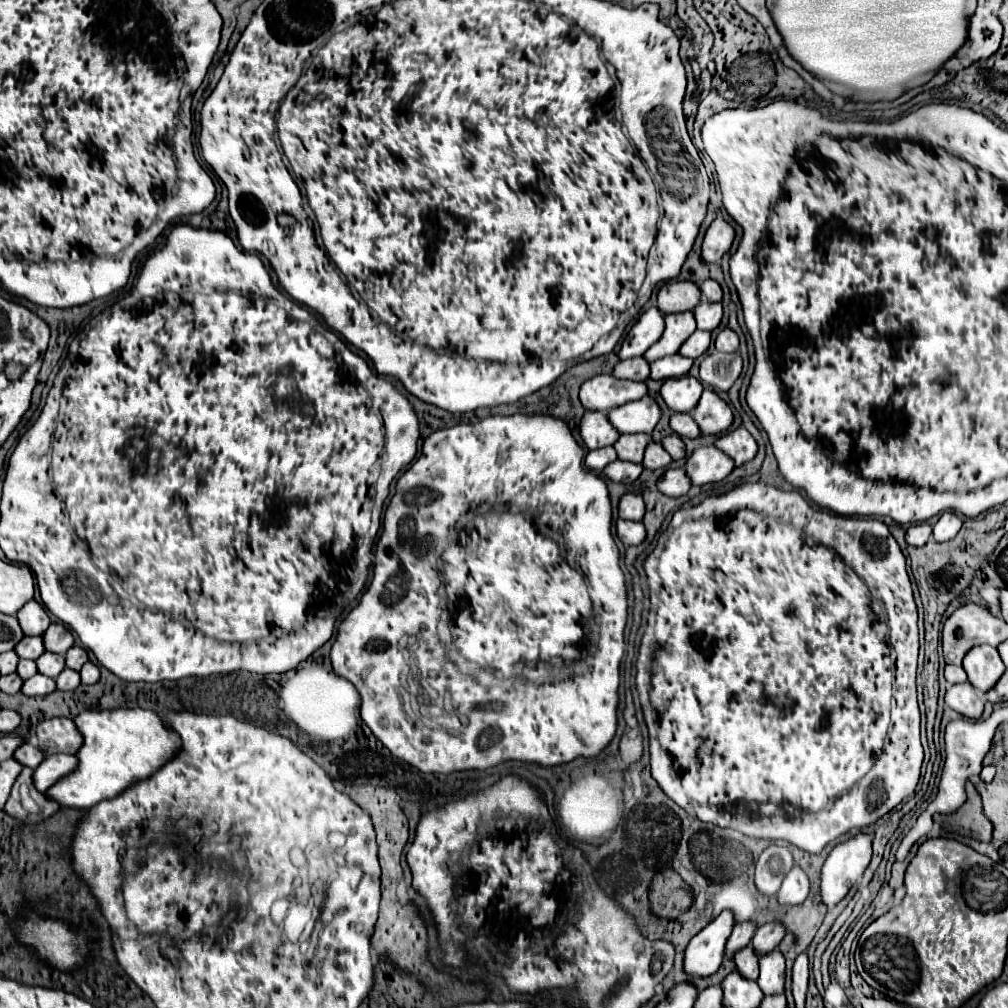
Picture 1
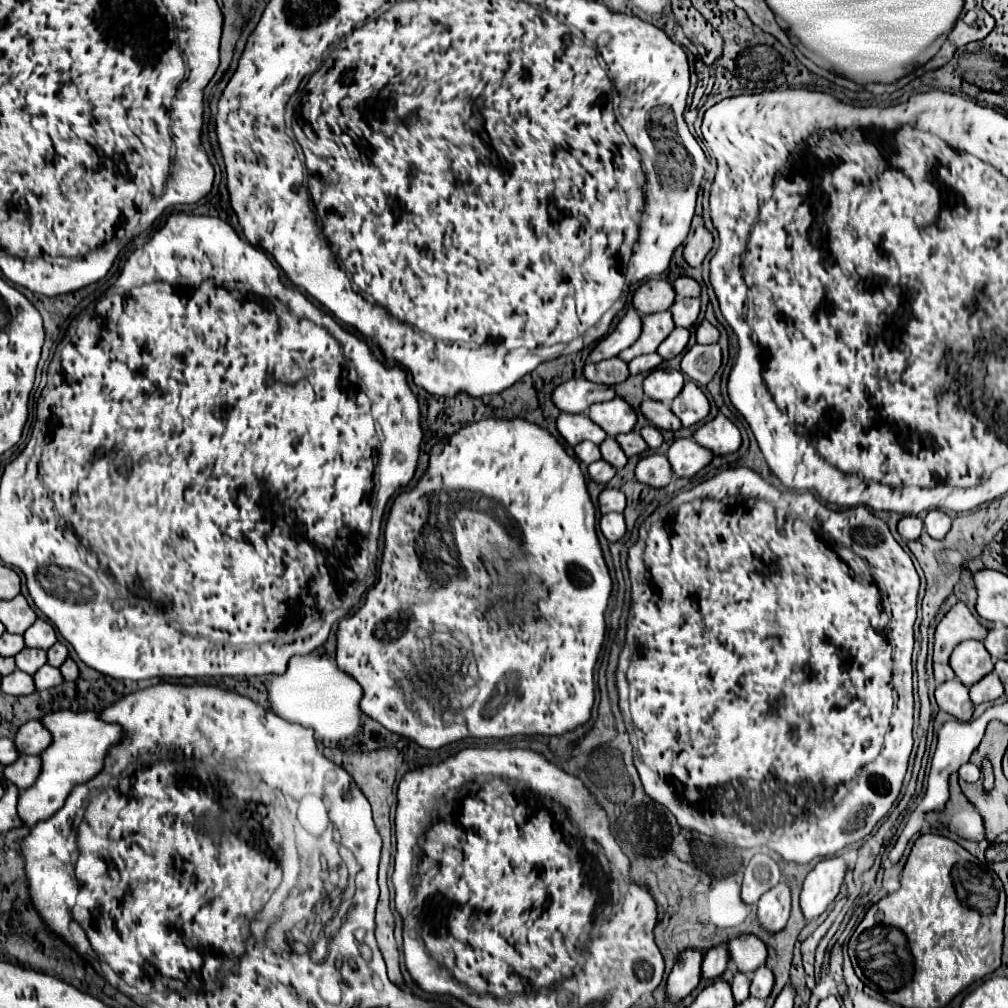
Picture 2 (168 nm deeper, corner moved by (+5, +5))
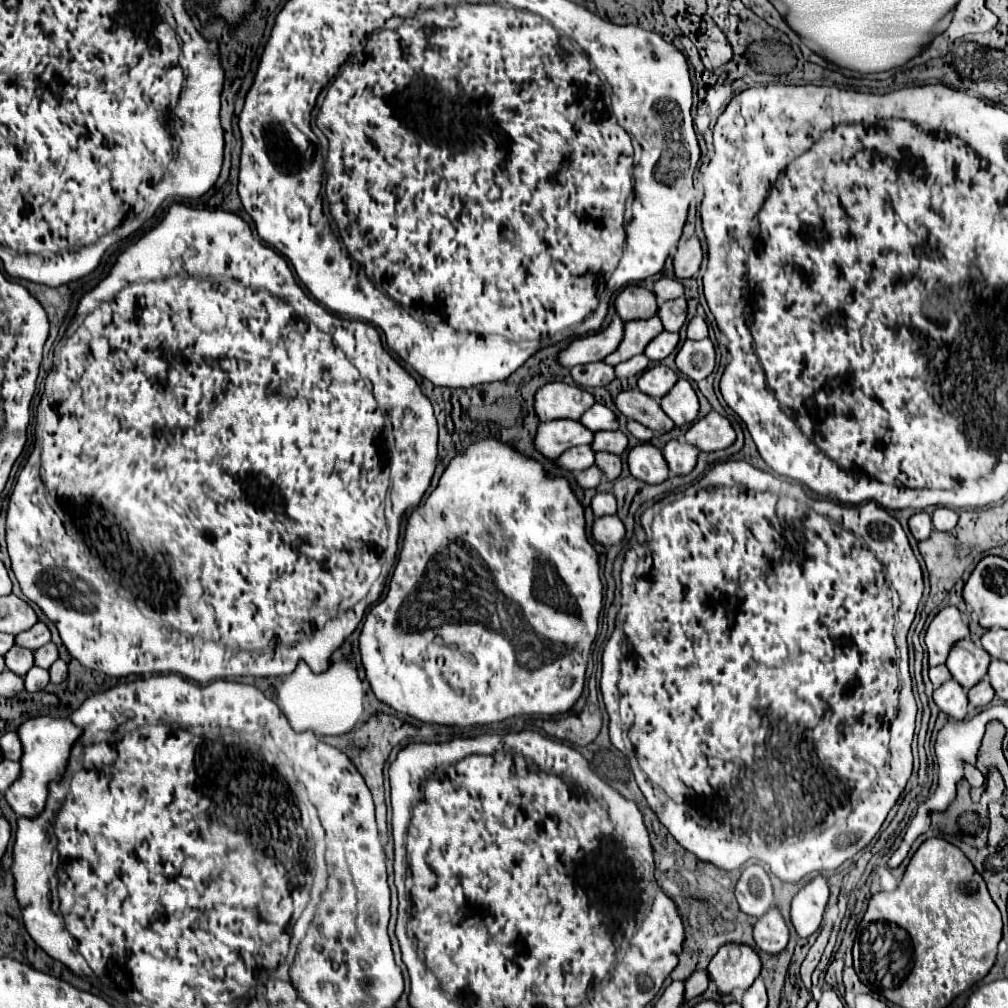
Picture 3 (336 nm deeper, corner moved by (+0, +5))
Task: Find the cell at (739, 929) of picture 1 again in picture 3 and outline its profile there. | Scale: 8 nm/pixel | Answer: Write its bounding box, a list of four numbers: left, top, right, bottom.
[683,971,709,1003]

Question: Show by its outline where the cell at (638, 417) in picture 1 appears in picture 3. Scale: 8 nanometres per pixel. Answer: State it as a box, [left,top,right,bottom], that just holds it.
[579,403,619,433]

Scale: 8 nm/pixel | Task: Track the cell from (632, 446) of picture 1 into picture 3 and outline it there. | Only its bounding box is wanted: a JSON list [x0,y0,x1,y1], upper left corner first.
[595,453,621,481]

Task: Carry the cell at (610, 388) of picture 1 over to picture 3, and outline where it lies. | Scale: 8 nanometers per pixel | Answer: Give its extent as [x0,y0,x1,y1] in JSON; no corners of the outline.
[535,383,593,423]

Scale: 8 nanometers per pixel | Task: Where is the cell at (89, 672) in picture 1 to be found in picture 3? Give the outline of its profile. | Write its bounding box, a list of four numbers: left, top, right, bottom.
[49,659,67,683]

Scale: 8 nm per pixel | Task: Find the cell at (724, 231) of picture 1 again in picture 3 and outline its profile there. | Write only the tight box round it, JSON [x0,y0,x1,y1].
[673,237,703,279]

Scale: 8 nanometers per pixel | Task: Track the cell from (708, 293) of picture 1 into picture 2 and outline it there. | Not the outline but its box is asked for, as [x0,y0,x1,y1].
[674,277,702,297]

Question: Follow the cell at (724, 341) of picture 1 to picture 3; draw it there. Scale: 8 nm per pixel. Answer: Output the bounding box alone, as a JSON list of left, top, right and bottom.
[687,317,707,339]

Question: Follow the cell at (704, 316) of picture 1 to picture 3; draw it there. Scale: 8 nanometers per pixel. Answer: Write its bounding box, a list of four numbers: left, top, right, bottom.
[657,297,687,333]

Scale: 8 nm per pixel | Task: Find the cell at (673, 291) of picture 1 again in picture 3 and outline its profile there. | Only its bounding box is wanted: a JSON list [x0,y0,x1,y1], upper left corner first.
[615,285,657,321]

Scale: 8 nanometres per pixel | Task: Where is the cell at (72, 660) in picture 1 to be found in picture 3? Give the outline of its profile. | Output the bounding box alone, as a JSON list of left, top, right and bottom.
[35,643,57,669]

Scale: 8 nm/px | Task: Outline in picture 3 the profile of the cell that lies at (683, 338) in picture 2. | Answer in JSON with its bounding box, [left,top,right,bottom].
[645,333,679,361]

